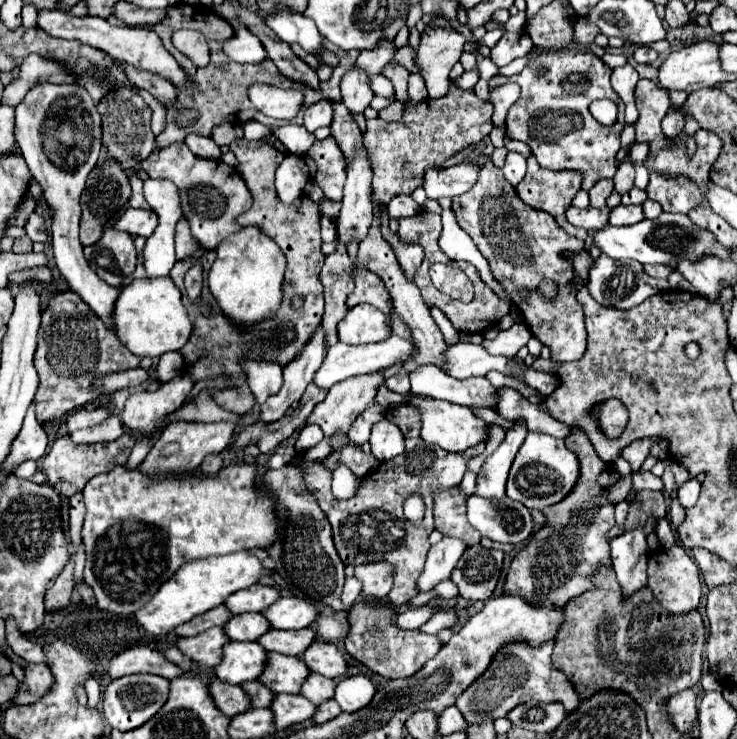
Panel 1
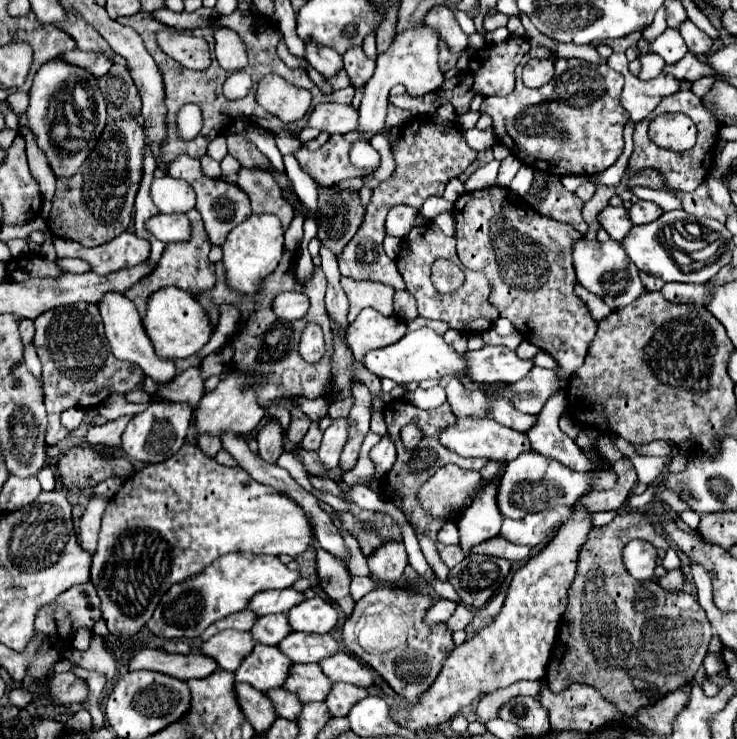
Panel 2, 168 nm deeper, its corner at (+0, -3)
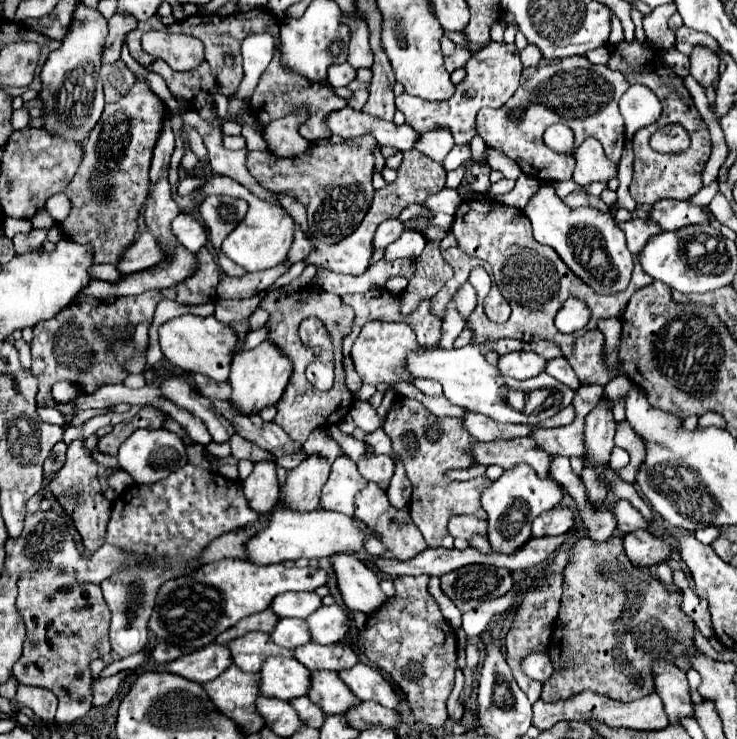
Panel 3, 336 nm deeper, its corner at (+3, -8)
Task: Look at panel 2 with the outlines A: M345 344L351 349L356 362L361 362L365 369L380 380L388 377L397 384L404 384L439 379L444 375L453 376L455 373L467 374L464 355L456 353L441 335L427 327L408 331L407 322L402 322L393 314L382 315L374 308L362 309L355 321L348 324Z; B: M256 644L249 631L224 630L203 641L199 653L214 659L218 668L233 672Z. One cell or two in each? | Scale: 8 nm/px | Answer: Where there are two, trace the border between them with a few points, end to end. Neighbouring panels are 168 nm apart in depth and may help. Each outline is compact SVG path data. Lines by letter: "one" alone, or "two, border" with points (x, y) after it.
A: two, border (408, 331), (390, 344), (367, 351), (363, 355), (361, 362)
B: one

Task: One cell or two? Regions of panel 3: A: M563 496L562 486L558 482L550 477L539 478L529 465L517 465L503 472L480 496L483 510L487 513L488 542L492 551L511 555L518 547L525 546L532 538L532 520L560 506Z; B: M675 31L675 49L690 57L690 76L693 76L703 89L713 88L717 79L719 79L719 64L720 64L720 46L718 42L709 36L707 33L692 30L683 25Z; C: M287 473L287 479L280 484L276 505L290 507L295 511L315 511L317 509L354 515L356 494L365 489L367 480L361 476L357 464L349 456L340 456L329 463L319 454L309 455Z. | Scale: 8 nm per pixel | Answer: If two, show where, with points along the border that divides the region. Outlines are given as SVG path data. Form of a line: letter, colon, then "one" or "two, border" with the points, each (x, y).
A: one
B: two, border (717, 54), (711, 48), (699, 45), (692, 50), (690, 56)
C: two, border (332, 463), (326, 481), (321, 488), (318, 501), (320, 508)

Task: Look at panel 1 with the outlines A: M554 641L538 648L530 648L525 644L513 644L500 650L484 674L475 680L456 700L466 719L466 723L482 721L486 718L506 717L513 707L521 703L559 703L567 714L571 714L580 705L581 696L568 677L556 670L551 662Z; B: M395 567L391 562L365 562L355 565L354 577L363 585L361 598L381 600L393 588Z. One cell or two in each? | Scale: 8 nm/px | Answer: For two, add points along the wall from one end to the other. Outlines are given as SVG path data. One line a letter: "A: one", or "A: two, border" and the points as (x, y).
A: one
B: one

